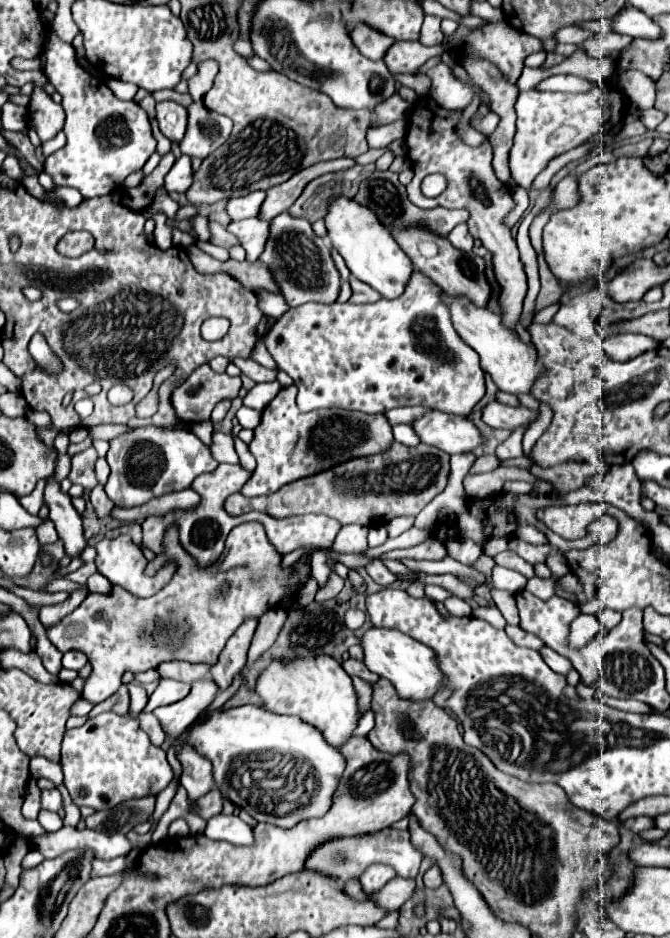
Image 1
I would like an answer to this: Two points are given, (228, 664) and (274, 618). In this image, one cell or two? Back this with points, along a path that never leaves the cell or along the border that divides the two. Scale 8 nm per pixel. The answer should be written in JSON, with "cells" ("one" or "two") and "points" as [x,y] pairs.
{"cells":"two","points":[[246,667],[248,650],[250,648],[254,633],[258,626],[258,620]]}

